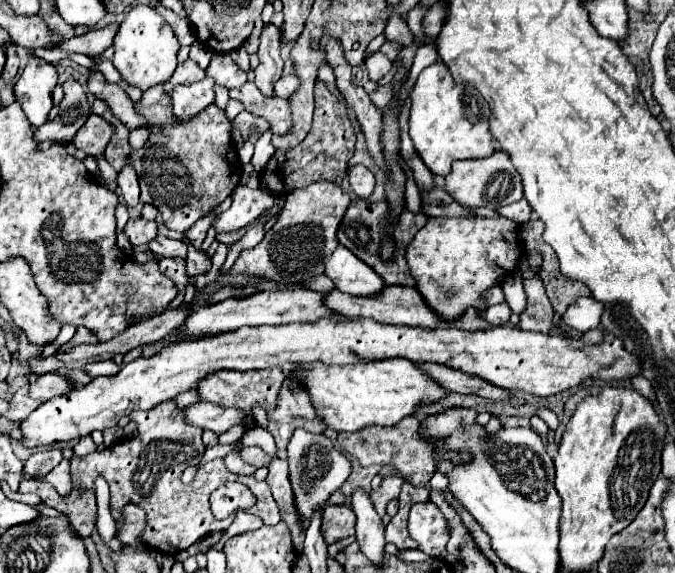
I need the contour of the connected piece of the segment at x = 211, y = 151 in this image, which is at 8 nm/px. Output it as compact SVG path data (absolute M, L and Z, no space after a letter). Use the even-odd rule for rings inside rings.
M187 60L176 68L167 83L153 86L153 90L143 92L141 100L135 104L135 110L147 120L149 140L139 150L129 146L130 131L113 116L111 108L103 100L97 100L93 104L93 112L101 114L115 126L115 136L111 138L111 144L105 150L107 162L115 170L121 170L121 166L133 166L139 176L141 202L155 204L155 208L163 214L165 226L171 230L187 232L199 218L213 212L235 190L243 176L243 166L239 164L237 150L233 146L233 132L251 126L263 128L267 124L265 120L249 112L241 112L235 120L229 120L225 110L219 109L215 104L211 104L188 122L179 122L171 110L171 100L167 92L177 84L190 84L195 80L202 80L205 76L205 70L201 70L193 60ZM157 124L161 126L161 132L153 132L153 126Z

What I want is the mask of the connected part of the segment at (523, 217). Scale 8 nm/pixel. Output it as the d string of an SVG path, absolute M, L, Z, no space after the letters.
M522 198L521 200L509 205L504 206L496 210L501 216L509 218L519 224L525 224L531 219L531 207L527 200Z

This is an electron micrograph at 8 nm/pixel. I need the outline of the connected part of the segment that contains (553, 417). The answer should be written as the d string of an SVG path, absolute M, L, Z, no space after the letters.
M539 409L537 411L537 415L548 425L550 429L555 431L559 424L560 421L558 419L558 416L551 410L549 409Z

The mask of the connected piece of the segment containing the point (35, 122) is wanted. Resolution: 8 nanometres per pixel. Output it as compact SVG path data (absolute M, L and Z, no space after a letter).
M31 60L13 86L15 102L21 104L31 126L41 126L53 108L53 90L59 84L59 74L53 64Z

